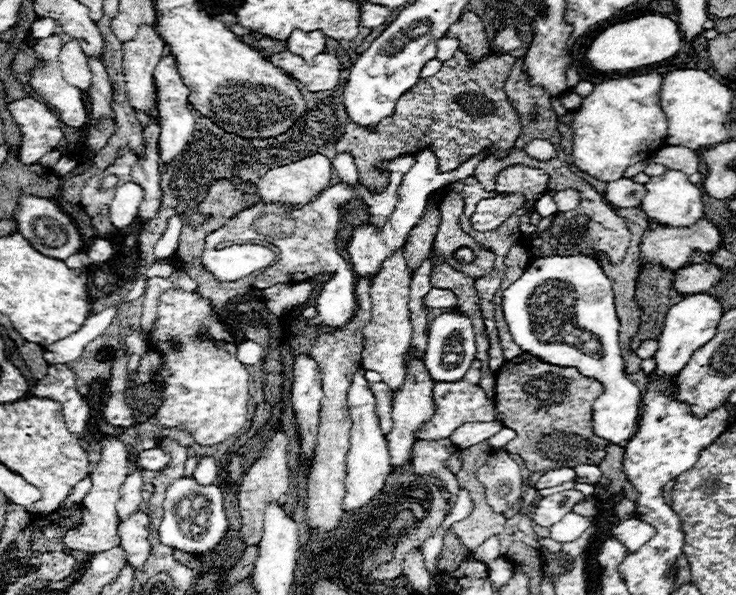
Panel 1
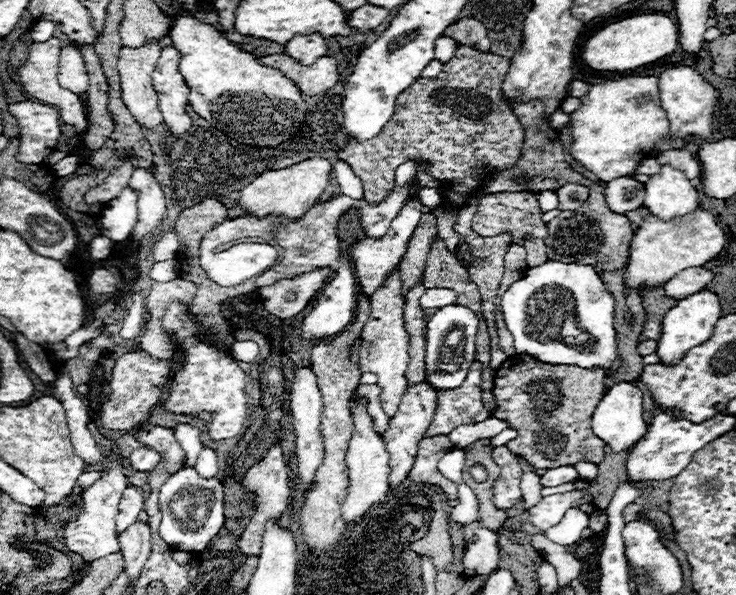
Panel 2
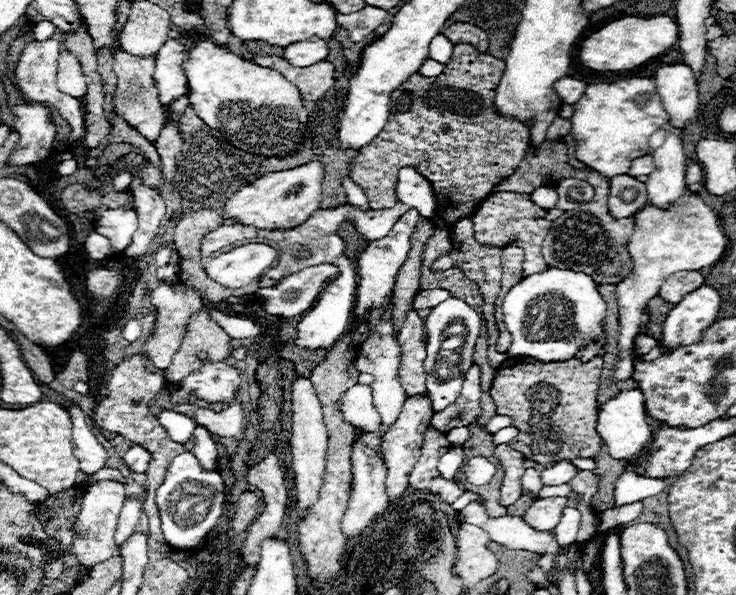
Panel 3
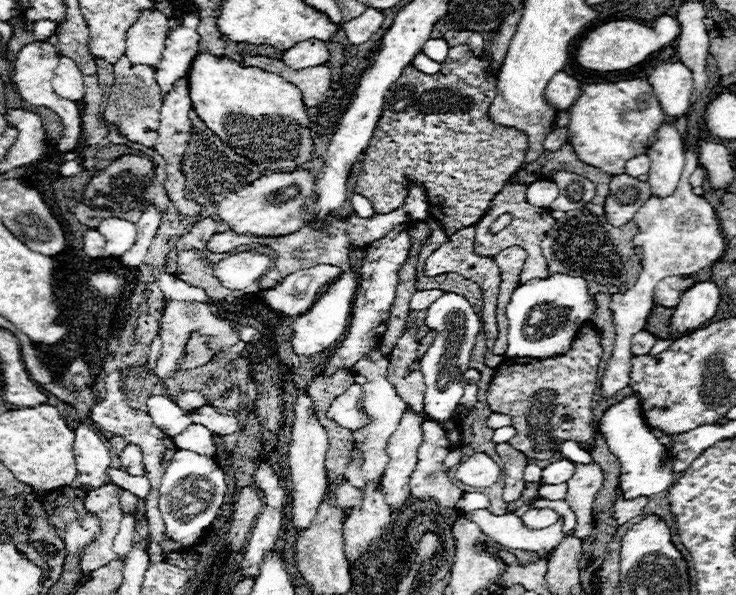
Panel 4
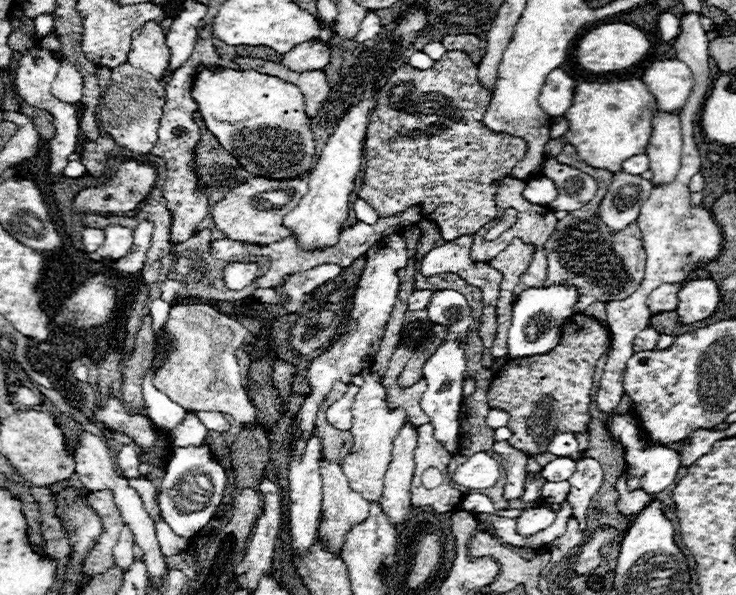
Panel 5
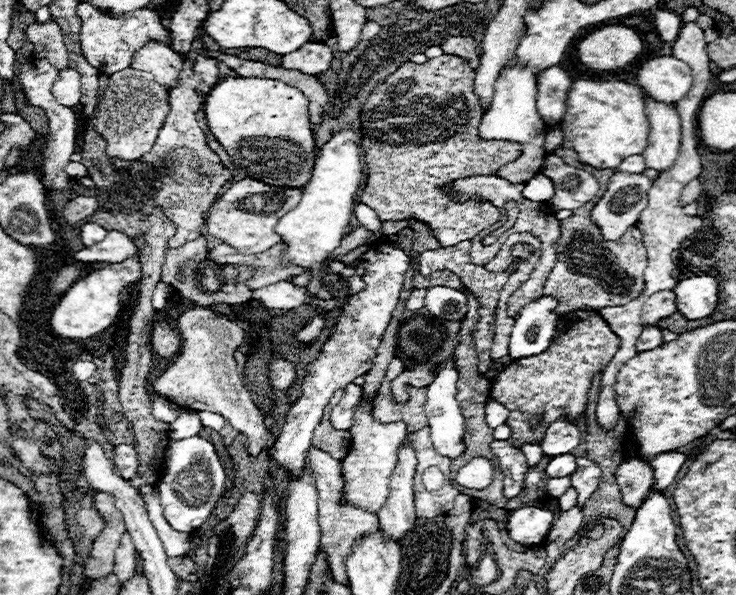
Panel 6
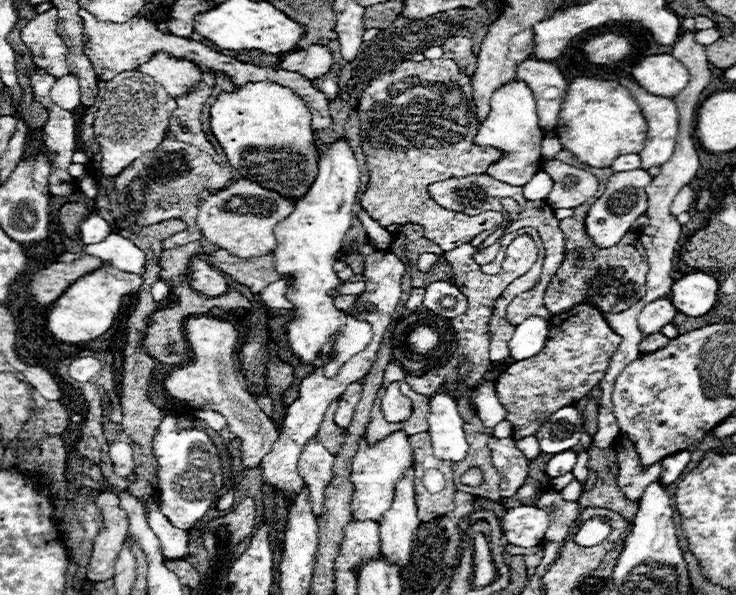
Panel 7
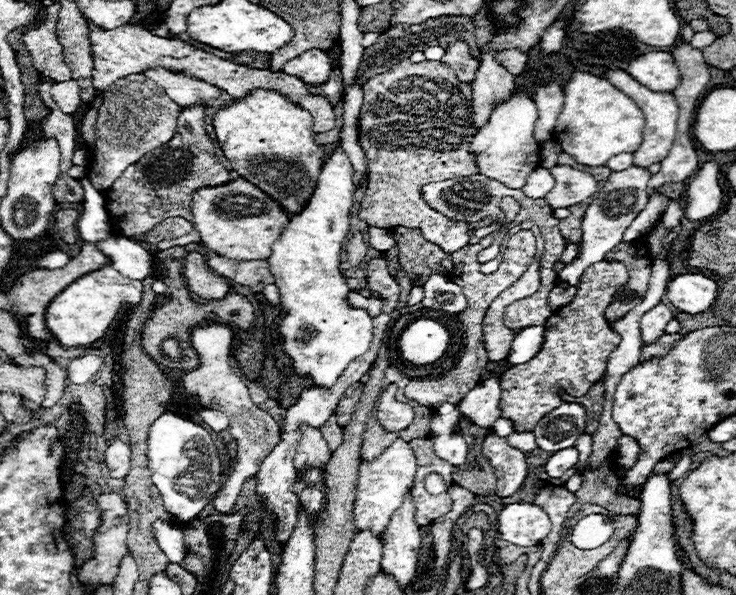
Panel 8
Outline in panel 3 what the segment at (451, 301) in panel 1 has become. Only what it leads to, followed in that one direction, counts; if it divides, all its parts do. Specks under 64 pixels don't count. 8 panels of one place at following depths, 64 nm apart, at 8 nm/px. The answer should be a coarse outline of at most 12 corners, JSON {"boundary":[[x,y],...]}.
{"boundary":[[442,288],[422,290],[414,298],[418,310],[452,298]]}

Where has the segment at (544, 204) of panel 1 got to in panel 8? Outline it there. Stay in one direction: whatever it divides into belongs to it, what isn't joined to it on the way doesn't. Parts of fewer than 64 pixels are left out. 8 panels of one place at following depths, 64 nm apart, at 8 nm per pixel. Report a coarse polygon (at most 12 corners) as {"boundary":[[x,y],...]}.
{"boundary":[[546,168],[528,176],[522,192],[544,198],[554,188],[554,178]]}

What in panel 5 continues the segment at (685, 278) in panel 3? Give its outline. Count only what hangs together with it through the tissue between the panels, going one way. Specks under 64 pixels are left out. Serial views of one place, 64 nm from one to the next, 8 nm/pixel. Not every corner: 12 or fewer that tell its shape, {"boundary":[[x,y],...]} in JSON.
{"boundary":[[662,284],[648,296],[650,312],[670,312],[678,306],[684,286]]}

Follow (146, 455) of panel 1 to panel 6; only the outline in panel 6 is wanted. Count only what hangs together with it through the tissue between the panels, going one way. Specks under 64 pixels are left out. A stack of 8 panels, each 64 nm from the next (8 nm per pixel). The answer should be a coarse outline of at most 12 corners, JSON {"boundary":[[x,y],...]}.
{"boundary":[[132,444],[114,446],[118,474],[136,476],[138,460]]}

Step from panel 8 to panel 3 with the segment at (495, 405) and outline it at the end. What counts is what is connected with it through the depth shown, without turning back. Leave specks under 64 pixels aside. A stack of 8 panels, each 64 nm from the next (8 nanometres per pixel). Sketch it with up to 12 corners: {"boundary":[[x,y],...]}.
{"boundary":[[492,416],[482,428],[494,434],[512,424],[508,416]]}

